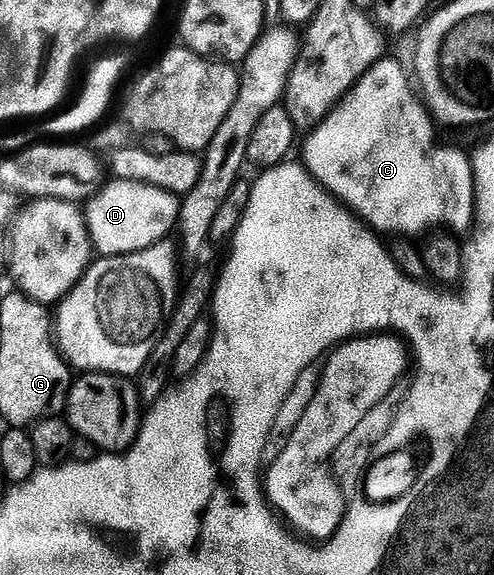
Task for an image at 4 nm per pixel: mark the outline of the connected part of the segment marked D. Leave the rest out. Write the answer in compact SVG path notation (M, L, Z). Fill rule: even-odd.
M115 179L106 185L100 186L99 190L91 196L85 207L87 217L87 232L91 235L92 248L100 256L110 257L113 255L128 255L149 249L155 243L164 242L167 235L176 230L179 222L180 200L167 191L162 191L149 185L141 185L133 181L121 181Z

